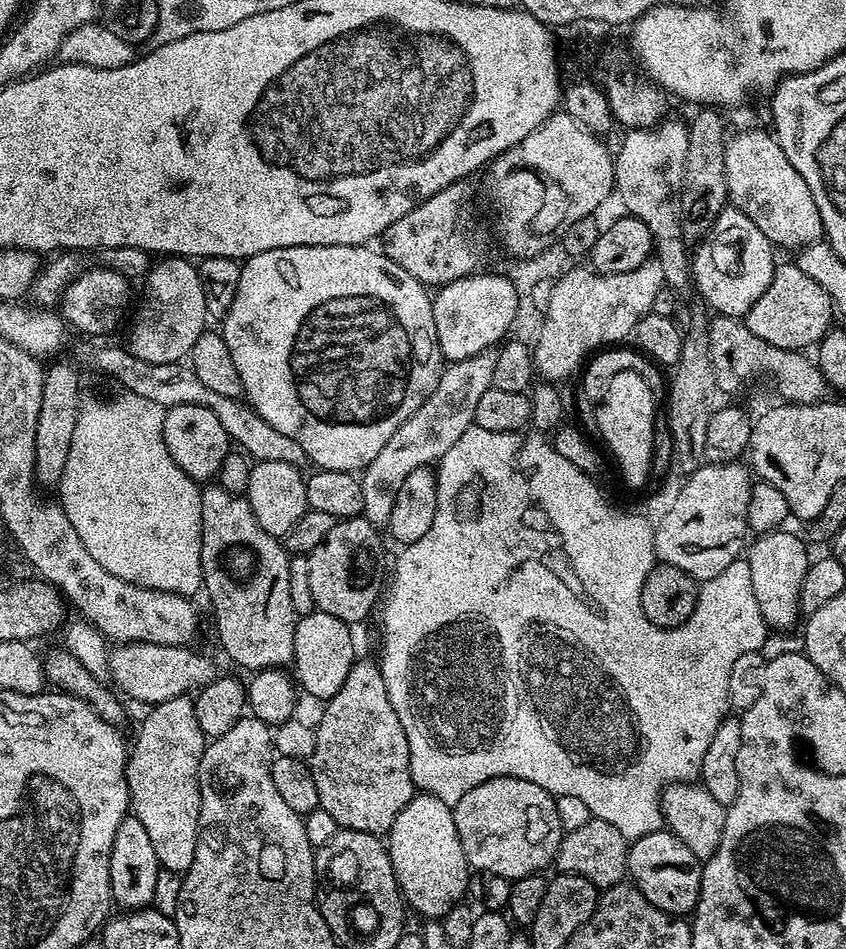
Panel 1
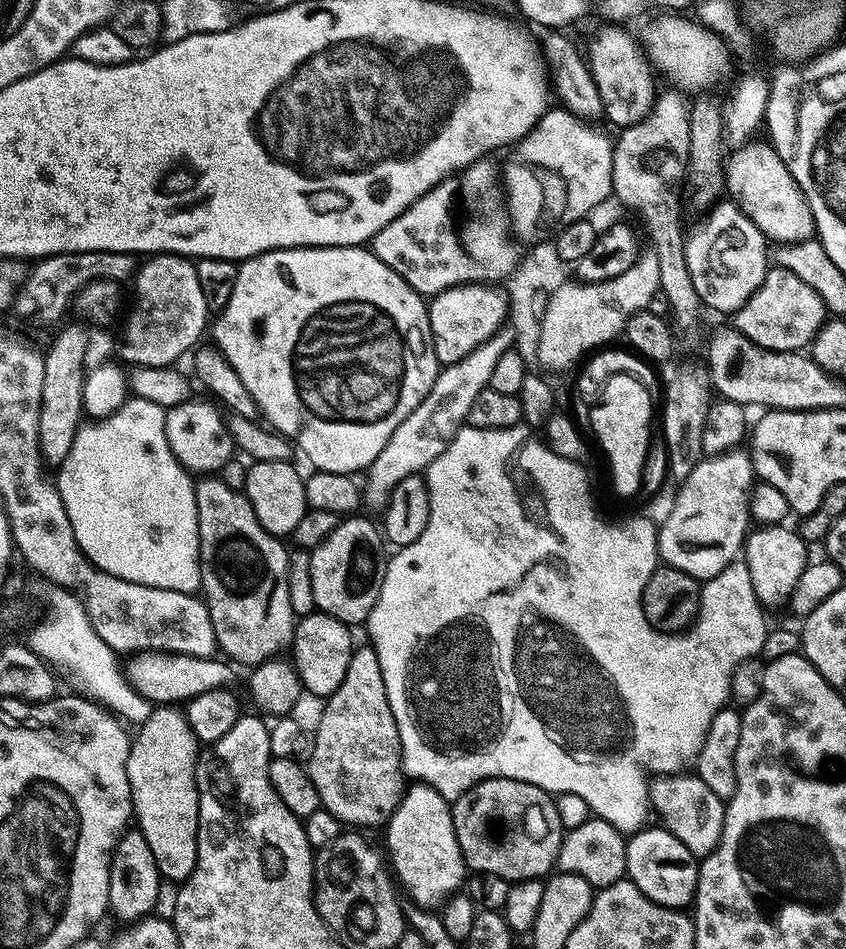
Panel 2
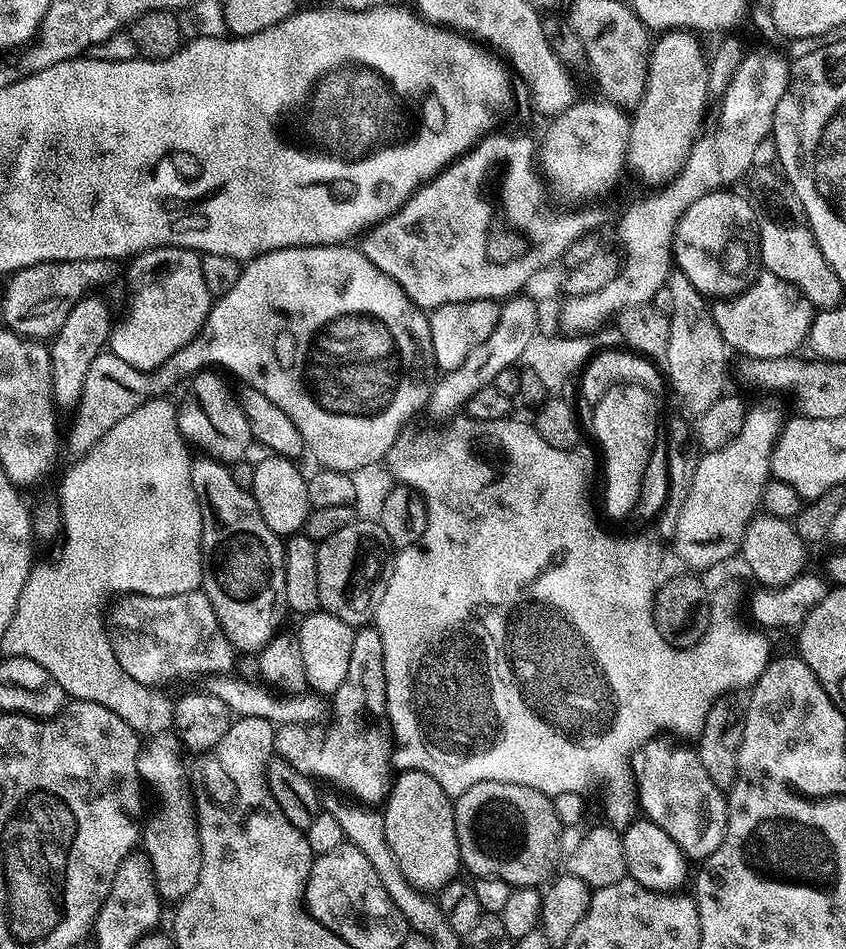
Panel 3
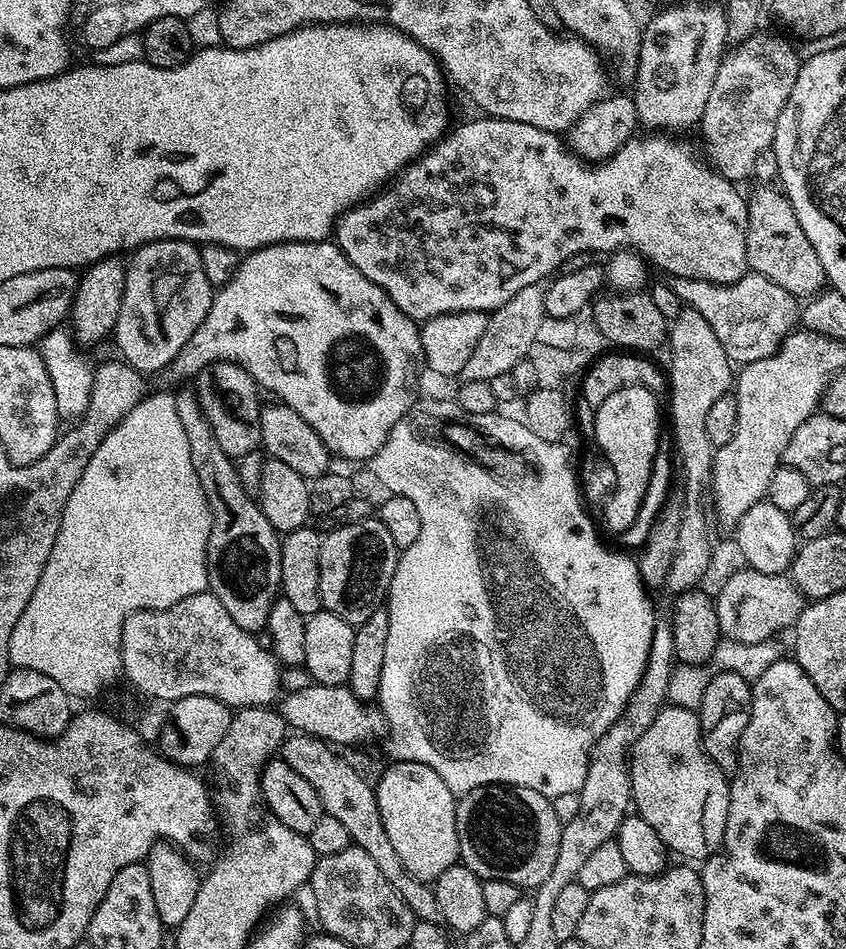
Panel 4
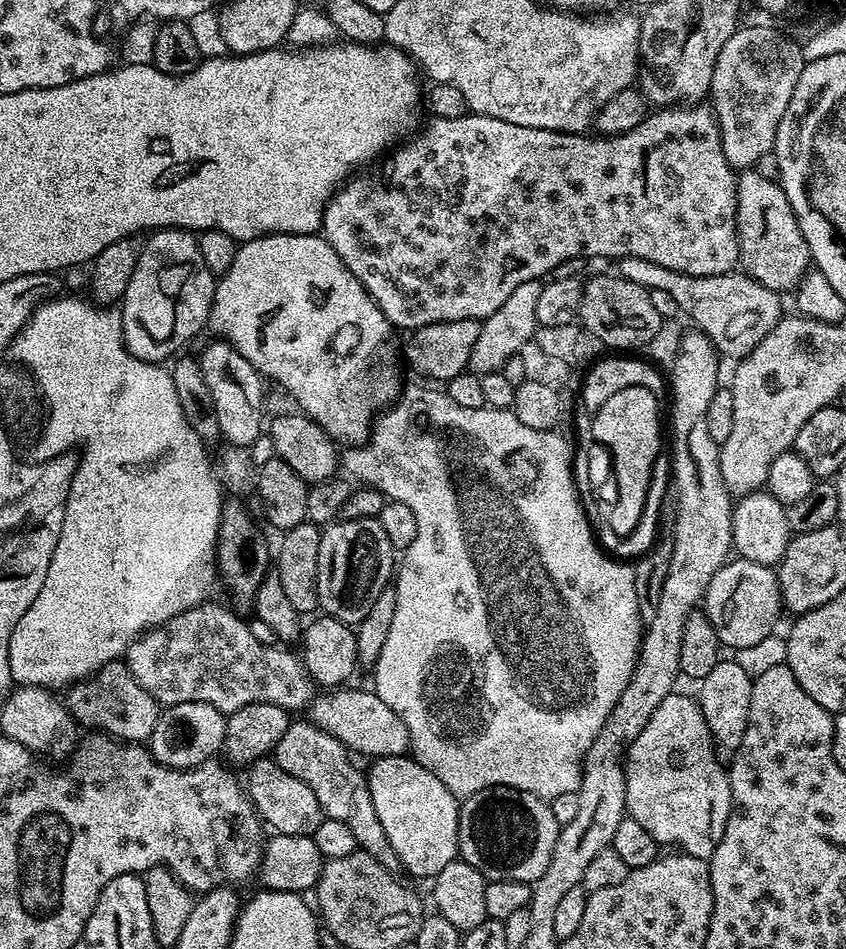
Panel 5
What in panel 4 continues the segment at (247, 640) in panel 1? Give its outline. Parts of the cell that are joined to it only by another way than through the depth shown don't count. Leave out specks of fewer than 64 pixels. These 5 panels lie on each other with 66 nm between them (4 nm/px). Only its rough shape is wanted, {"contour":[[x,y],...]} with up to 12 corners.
{"contour":[[190,388],[173,395],[211,514],[208,588],[267,625],[281,539]]}

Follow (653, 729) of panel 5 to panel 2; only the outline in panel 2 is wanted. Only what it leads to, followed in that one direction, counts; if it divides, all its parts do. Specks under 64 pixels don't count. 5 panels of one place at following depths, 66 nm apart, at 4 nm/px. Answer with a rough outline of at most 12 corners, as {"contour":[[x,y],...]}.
{"contour":[[688,774],[657,775],[648,798],[690,854],[720,845],[726,804]]}

